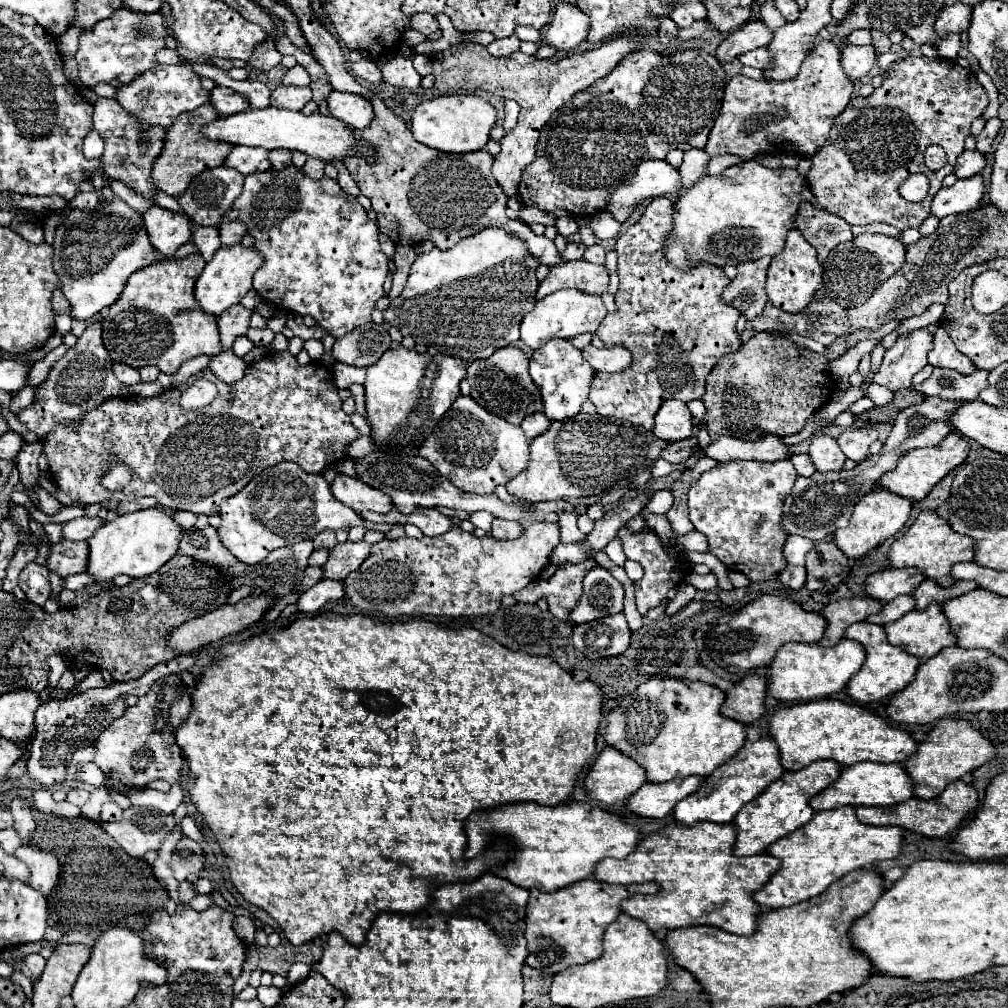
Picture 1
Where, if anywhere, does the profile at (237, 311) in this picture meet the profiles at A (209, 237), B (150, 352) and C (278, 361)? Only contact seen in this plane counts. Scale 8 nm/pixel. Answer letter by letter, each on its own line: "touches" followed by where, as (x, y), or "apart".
A: apart
B: touches (218, 334)
C: apart

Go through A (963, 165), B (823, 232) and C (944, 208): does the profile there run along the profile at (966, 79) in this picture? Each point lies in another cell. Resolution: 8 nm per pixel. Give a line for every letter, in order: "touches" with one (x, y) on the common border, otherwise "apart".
A: touches (956, 160)
B: touches (831, 212)
C: touches (933, 198)

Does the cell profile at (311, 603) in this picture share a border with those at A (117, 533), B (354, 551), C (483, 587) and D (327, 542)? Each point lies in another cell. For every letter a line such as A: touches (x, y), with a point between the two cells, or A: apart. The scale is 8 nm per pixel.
A: apart
B: touches (331, 579)
C: touches (343, 588)
D: apart

